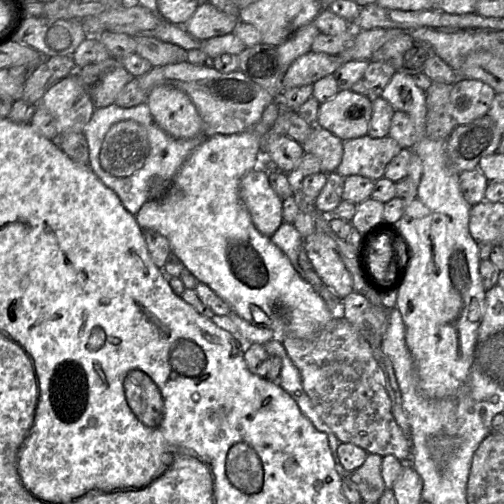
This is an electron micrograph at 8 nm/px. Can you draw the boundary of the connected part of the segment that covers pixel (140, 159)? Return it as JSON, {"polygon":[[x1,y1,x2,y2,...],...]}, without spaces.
{"polygon":[[124,120,113,124,106,133,99,160,109,174,128,177,143,167,148,154,145,128,133,120]]}

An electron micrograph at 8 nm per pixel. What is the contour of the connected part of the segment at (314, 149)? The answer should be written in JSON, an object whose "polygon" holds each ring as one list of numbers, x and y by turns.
{"polygon":[[315,126,308,138,301,143,305,153,315,155,323,173,335,172,343,156,343,141,328,130]]}

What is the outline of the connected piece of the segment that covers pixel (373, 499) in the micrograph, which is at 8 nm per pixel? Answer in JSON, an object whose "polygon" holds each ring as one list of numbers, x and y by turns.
{"polygon":[[368,454,359,468,347,474,364,502,377,503,386,489,381,475,382,458,377,454]]}

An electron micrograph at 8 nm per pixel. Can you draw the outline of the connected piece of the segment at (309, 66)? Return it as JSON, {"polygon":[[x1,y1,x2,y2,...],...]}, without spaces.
{"polygon":[[311,50,290,65,283,78,283,90,313,85,317,80,333,74,342,64,339,55,316,53]]}

